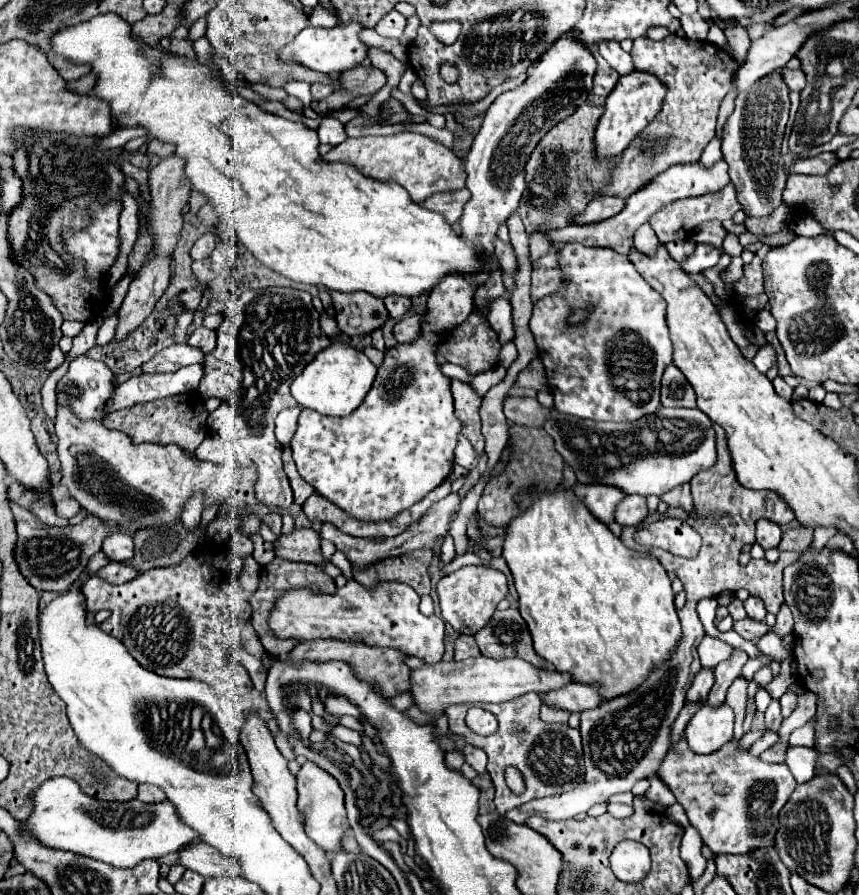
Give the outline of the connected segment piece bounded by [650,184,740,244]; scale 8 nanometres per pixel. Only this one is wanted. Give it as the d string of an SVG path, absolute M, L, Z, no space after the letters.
M728 184L726 188L722 188L722 190L714 192L714 194L682 198L682 200L676 200L676 202L664 206L660 212L656 212L650 218L650 226L654 228L658 240L662 244L666 244L666 242L672 242L672 240L678 240L678 238L688 238L692 234L692 230L704 220L720 220L720 222L724 222L724 220L732 218L738 210L740 210L738 194L734 194L734 184Z

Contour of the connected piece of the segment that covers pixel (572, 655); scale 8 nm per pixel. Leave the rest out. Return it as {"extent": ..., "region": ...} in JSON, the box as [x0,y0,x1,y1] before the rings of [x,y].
{"extent":[502,484,680,700],"region":[[[560,484],[558,490],[536,496],[534,504],[530,508],[522,510],[516,516],[516,520],[510,520],[504,534],[506,534],[506,538],[504,538],[502,556],[504,556],[508,568],[510,568],[512,576],[514,576],[514,586],[516,586],[518,596],[520,596],[520,600],[518,600],[520,602],[520,614],[522,614],[522,618],[526,620],[526,624],[530,628],[536,652],[544,660],[552,662],[558,672],[570,672],[576,682],[600,682],[604,686],[602,688],[604,700],[610,700],[614,696],[630,692],[630,688],[640,686],[646,680],[648,672],[654,666],[660,666],[670,656],[670,652],[676,648],[676,644],[680,640],[680,620],[678,620],[678,614],[676,614],[674,594],[672,594],[670,578],[668,578],[666,570],[662,568],[658,558],[652,558],[648,554],[638,554],[638,552],[632,552],[630,548],[626,548],[622,544],[622,540],[618,536],[614,536],[606,524],[598,522],[592,516],[592,512],[582,504],[582,500],[578,500],[578,496],[572,492],[572,488],[566,488],[564,484]]]}

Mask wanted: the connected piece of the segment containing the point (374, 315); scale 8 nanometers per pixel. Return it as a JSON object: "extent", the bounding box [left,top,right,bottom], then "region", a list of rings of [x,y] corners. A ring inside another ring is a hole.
{"extent":[330,292,390,336],"region":[[[332,292],[330,296],[336,310],[336,322],[348,336],[370,334],[376,328],[382,328],[390,318],[384,302],[368,292]]]}

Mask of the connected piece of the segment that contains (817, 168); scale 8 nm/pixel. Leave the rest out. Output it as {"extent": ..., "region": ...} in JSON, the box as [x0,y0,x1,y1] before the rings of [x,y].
{"extent":[790,152,838,176],"region":[[[830,152],[818,154],[814,158],[798,158],[792,166],[790,166],[790,174],[818,174],[824,176],[832,164],[836,164],[838,158]]]}

